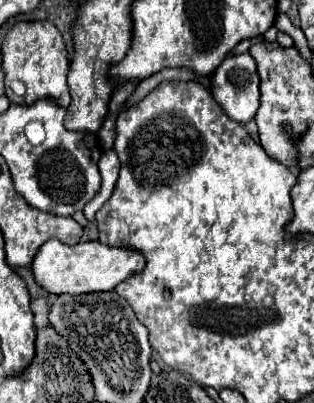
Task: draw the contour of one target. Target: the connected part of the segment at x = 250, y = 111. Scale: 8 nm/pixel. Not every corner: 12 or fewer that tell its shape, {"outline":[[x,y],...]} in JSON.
{"outline":[[228,56],[210,76],[216,102],[246,124],[260,106],[254,58]]}

